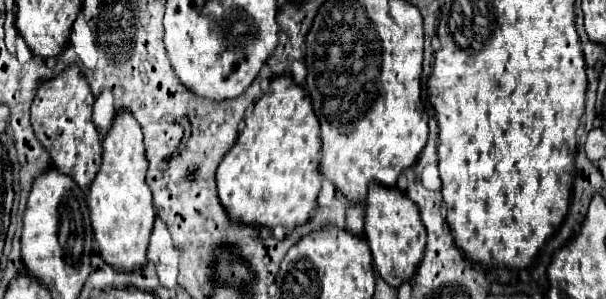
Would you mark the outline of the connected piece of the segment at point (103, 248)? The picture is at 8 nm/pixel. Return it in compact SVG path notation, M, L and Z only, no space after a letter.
M120 110L116 114L110 132L104 136L102 148L102 166L88 188L88 210L94 238L106 264L120 272L132 272L146 264L148 238L156 212L152 206L152 192L146 184L148 160L144 154L142 130L130 112Z

